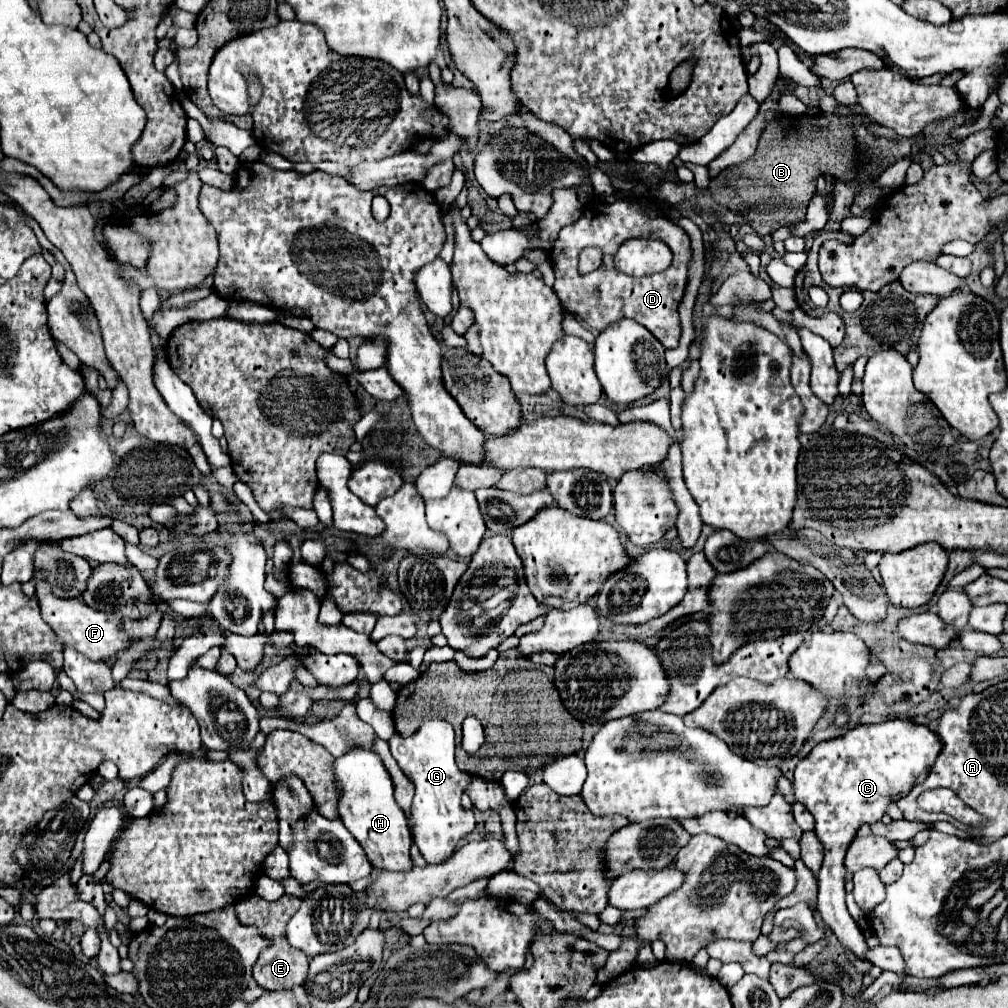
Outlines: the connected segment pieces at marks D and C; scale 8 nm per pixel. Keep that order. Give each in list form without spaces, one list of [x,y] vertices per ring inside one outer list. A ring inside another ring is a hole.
[[[644,197],[618,199],[614,203],[598,201],[598,203],[592,203],[592,208],[586,206],[578,221],[562,227],[558,239],[554,241],[554,247],[548,251],[548,257],[552,261],[552,269],[556,275],[554,293],[572,315],[582,317],[596,331],[604,331],[608,325],[628,317],[628,319],[636,319],[636,323],[656,333],[656,337],[660,337],[660,343],[666,349],[676,349],[680,339],[678,305],[682,301],[682,295],[688,283],[686,271],[688,271],[688,261],[692,257],[690,237],[682,227],[678,227],[664,215],[652,217],[650,211],[652,211],[652,205]],[[630,237],[650,237],[650,239],[664,241],[674,253],[670,271],[660,275],[650,275],[650,277],[638,277],[638,279],[616,273],[612,267],[612,257],[618,251],[618,247]],[[584,247],[598,247],[602,251],[602,265],[592,273],[580,275],[578,255]]]
[[[902,719],[886,723],[858,725],[846,735],[818,743],[808,757],[796,765],[794,795],[816,819],[816,835],[824,845],[824,863],[818,875],[818,913],[832,929],[838,941],[858,959],[866,961],[866,939],[850,917],[844,901],[844,855],[860,823],[874,823],[886,811],[886,805],[928,777],[942,743],[926,725]]]

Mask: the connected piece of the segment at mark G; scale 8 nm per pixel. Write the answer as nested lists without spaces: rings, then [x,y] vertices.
[[[424,721],[418,733],[410,737],[392,735],[388,739],[392,757],[398,761],[404,775],[414,783],[416,795],[410,809],[410,833],[426,863],[442,863],[448,859],[462,837],[474,831],[474,813],[460,803],[462,793],[474,781],[474,775],[460,771],[454,761],[454,729],[448,721]]]

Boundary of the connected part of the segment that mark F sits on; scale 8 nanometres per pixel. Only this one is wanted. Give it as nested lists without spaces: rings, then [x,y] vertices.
[[[38,573],[38,577],[36,577],[36,597],[40,603],[42,619],[54,629],[54,633],[66,647],[74,647],[76,651],[80,651],[82,655],[86,655],[92,661],[104,661],[106,657],[116,655],[118,651],[126,649],[124,633],[118,629],[122,615],[118,615],[118,613],[106,615],[96,609],[90,609],[82,599],[56,597],[48,585],[48,579],[42,573]]]

